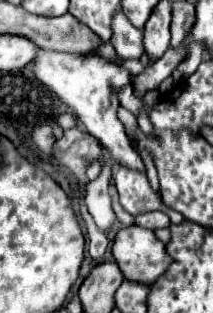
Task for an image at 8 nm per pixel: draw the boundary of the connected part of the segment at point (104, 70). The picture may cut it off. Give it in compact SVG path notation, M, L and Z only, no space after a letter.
M40 48L34 60L34 74L40 82L52 88L64 104L68 104L76 112L82 126L94 138L98 138L106 150L110 150L110 154L120 162L120 166L132 166L136 170L144 170L144 164L140 156L132 150L130 140L124 132L124 124L118 120L118 114L116 114L120 106L118 90L132 82L132 74L128 70L98 56L76 56L76 54L52 52L52 50Z

